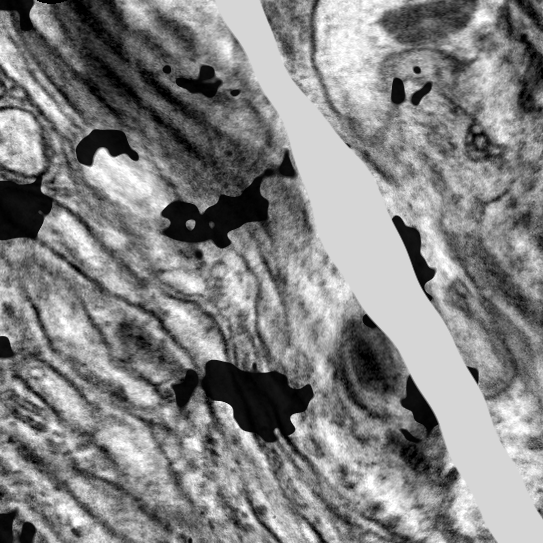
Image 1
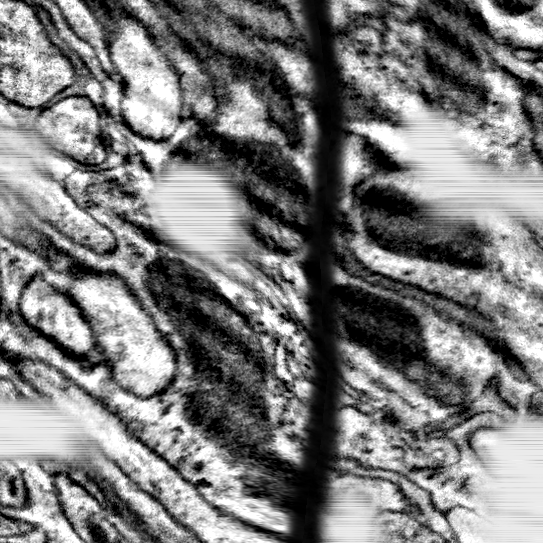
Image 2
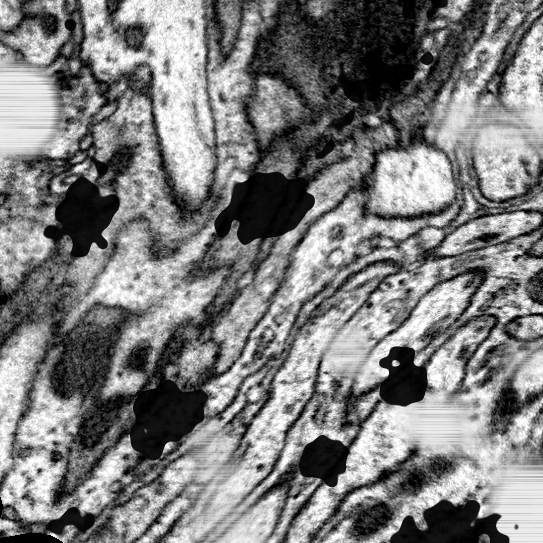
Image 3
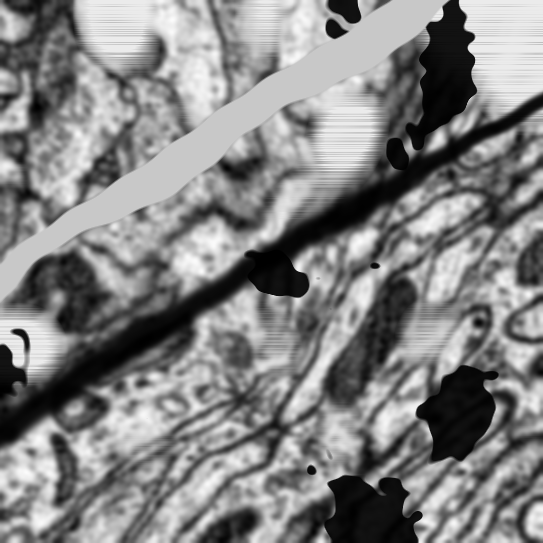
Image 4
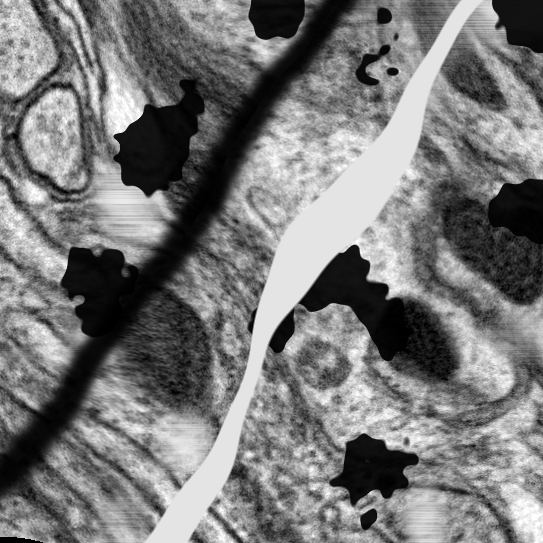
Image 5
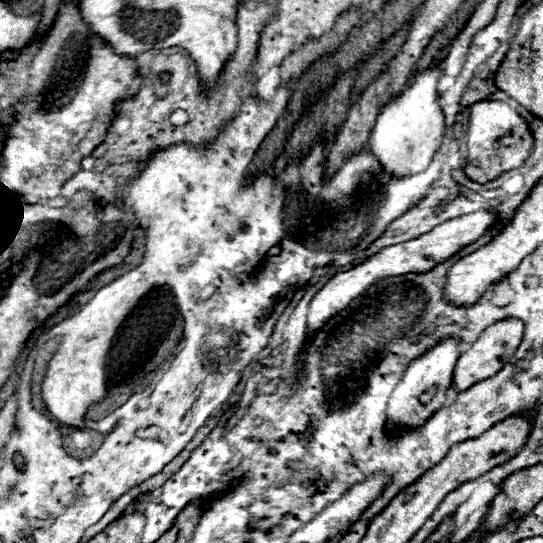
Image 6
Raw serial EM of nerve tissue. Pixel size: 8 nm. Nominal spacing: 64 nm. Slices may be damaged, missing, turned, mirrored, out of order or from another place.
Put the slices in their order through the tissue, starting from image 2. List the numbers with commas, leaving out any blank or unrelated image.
2, 5, 6, 4, 1, 3

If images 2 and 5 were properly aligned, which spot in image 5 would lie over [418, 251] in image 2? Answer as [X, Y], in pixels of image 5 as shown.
[484, 266]

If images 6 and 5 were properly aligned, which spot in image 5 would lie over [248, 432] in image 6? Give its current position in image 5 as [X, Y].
[277, 439]

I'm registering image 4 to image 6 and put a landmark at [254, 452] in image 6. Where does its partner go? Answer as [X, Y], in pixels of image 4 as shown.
[265, 437]

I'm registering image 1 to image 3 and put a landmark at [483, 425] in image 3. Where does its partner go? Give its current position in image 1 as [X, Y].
[45, 457]

